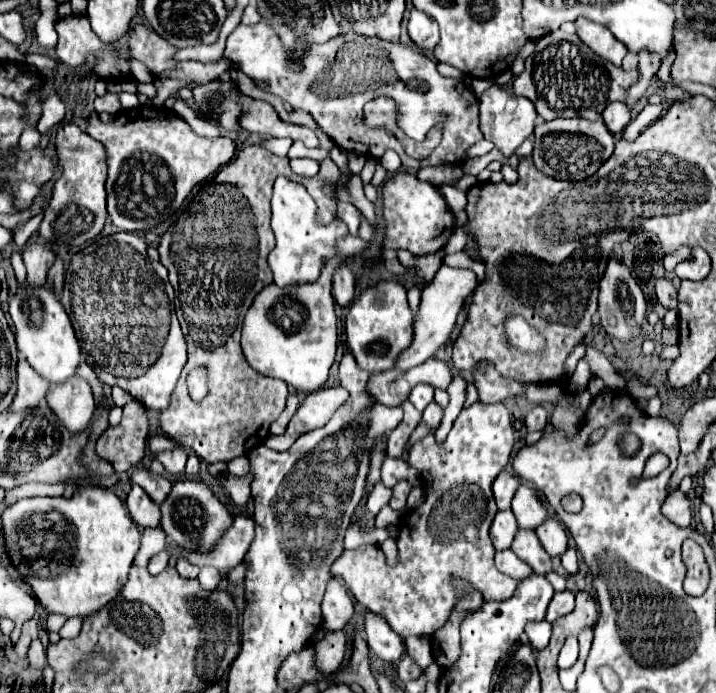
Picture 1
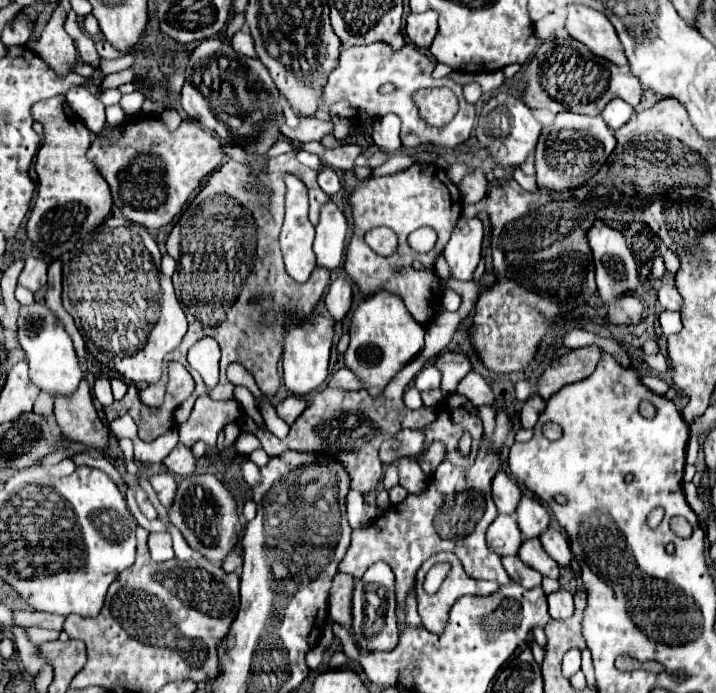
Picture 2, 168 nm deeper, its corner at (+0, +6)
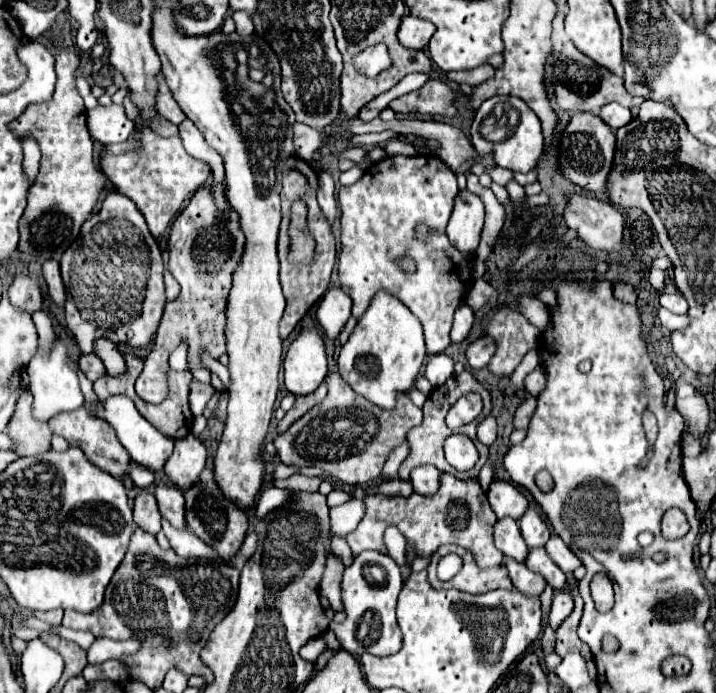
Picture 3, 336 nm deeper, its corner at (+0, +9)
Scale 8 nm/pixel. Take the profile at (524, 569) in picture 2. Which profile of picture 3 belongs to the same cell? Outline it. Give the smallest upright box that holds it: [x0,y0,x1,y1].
[507,559,547,597]

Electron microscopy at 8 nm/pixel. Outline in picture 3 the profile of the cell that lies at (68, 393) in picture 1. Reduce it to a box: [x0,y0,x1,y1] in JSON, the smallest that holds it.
[49,407,131,479]

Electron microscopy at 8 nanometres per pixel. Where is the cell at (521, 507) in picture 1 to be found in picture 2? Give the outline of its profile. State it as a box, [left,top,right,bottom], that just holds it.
[515,494,549,538]

